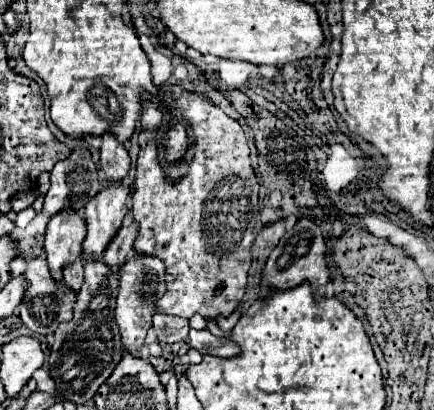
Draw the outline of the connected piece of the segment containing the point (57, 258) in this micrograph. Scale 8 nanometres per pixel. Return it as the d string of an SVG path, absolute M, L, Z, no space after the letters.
M57 213L45 231L43 251L47 255L53 281L63 281L63 269L81 257L81 241L85 239L85 221L77 213Z

